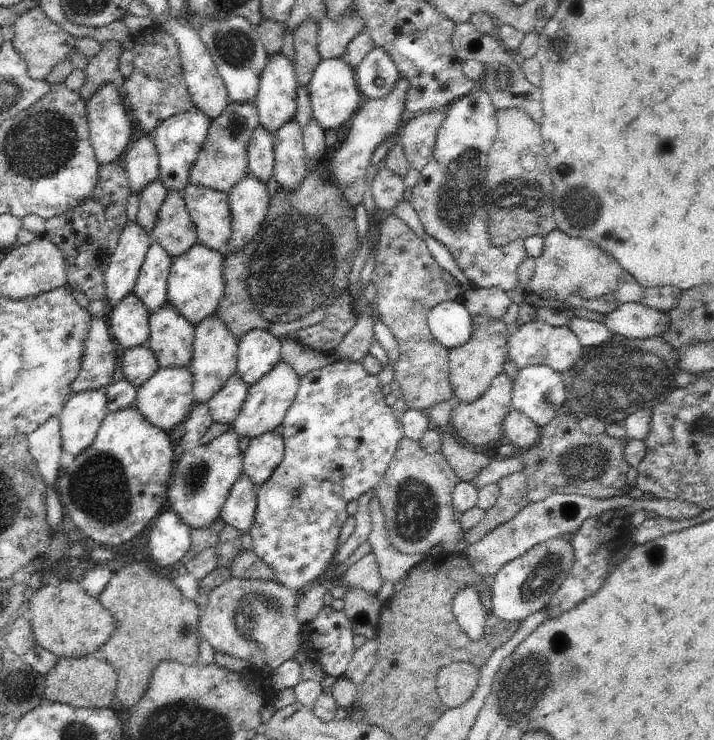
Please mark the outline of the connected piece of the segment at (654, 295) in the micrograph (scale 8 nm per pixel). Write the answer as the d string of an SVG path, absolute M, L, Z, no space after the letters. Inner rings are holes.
M555 229L544 238L544 252L535 258L534 273L529 288L525 291L524 303L536 307L536 309L541 305L550 309L560 307L562 310L583 307L602 315L613 312L625 303L639 303L666 314L678 305L681 292L682 290L675 285L643 288L637 284L634 276L623 270L612 256L594 245L594 242L583 237L567 236L559 229Z

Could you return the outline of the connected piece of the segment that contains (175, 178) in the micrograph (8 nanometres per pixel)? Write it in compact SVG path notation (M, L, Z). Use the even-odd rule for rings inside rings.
M198 108L179 113L167 120L164 120L158 126L152 136L153 142L159 153L159 178L162 180L167 190L176 190L184 192L189 184L189 171L206 141L211 120L204 112Z

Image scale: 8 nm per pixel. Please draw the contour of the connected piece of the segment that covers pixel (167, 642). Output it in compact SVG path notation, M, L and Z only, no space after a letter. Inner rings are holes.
M134 562L113 574L113 578L97 600L108 608L118 620L118 628L110 636L110 640L102 646L104 661L107 661L116 672L117 688L115 697L120 701L121 713L131 710L148 689L152 674L163 661L177 661L184 665L195 664L199 658L199 619L202 616L202 604L192 601L181 594L175 584L154 570L148 569L144 562Z

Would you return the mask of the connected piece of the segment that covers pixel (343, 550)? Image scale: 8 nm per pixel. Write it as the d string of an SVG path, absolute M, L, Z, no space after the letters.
M375 487L372 491L365 493L360 499L358 499L358 512L355 514L356 527L352 535L344 542L344 545L337 550L335 559L333 560L334 566L337 567L349 556L352 556L359 546L362 546L364 542L369 538L372 526L371 526L371 513L369 510L370 500L375 496Z

